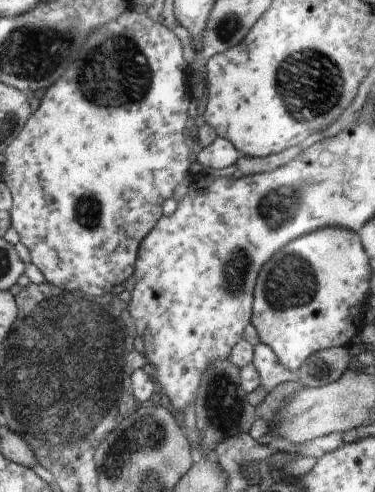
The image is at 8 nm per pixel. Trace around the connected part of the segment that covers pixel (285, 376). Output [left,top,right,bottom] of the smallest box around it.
[252,343,297,392]

